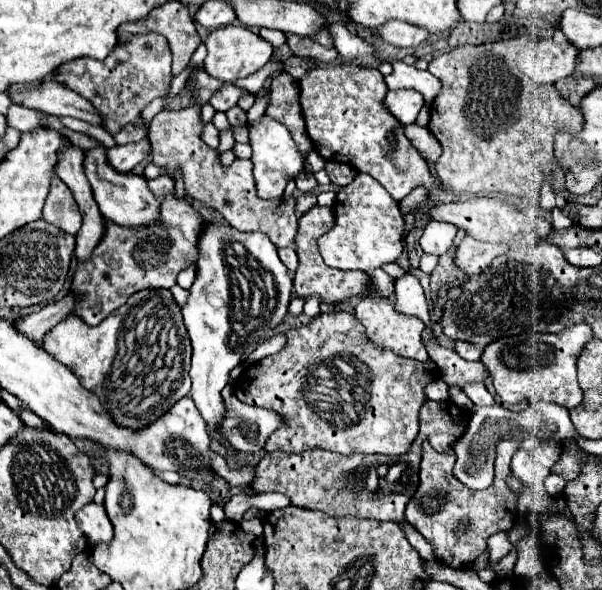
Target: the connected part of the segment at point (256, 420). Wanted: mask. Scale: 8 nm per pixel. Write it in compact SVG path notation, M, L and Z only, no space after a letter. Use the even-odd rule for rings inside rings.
M228 385L222 391L226 417L220 423L220 439L236 451L258 453L264 449L266 439L282 427L282 417L276 411L240 403Z

